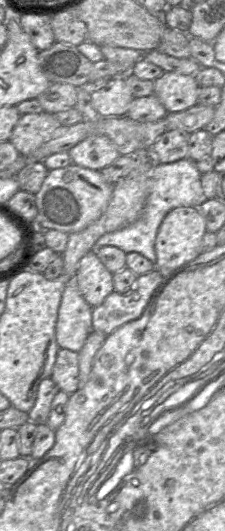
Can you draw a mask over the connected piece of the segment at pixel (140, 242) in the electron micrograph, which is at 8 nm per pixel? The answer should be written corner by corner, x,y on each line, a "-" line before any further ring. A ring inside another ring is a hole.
189,158
168,164
154,162
150,172
150,192
141,215
130,225
101,236
96,248
116,246
126,254
140,253
156,265
156,236
165,216
177,207
199,207
208,199
202,188
201,176
195,162

